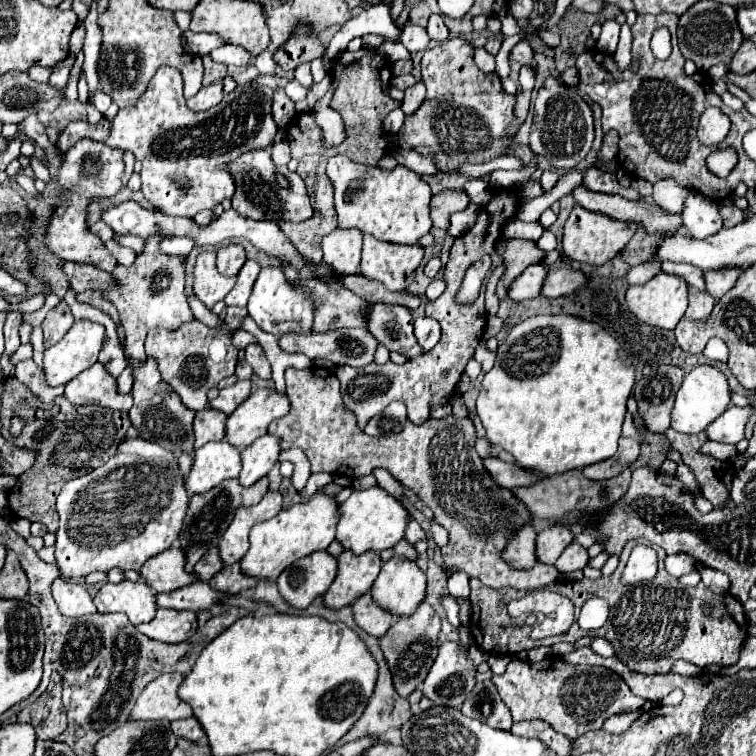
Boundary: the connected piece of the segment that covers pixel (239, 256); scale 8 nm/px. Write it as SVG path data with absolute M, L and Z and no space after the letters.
M228 245L218 249L218 259L216 259L216 267L222 275L230 277L230 275L238 275L238 271L242 269L246 261L246 253L240 245Z

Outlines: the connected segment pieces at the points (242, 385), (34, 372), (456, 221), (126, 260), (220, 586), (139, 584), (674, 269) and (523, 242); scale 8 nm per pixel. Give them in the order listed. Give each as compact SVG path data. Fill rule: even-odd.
M238 381L238 383L222 389L220 395L210 403L210 407L230 415L248 395L250 395L250 381Z
M32 359L20 361L20 363L16 365L14 377L16 377L20 383L28 385L28 389L30 389L44 405L50 405L50 403L54 401L54 397L62 395L62 391L64 391L62 385L60 385L60 387L50 387L50 385L46 385L44 375L42 375L42 369L40 369Z
M468 205L468 209L460 211L460 213L454 213L454 217L450 219L450 227L448 227L448 235L452 235L454 239L456 237L462 237L468 229L472 229L472 225L476 223L476 217L478 217L478 205Z
M114 239L112 241L106 241L106 249L116 257L116 261L120 263L120 265L132 265L134 263L134 259L136 259L136 253L132 251L132 249L128 249L128 247L122 247L120 243L116 243Z
M234 563L230 567L224 567L222 571L218 571L212 579L210 579L210 587L220 591L220 593L240 593L240 591L246 591L246 589L252 589L256 587L258 579L254 577L246 577L242 575L240 571L240 563Z
M144 581L104 583L94 597L100 613L124 613L132 625L148 623L156 615L156 595Z
M662 261L660 263L660 269L668 275L678 275L682 277L688 285L704 291L704 273L702 269L696 269L694 265L684 265L684 263L674 263L674 261Z
M510 239L510 241L500 241L496 245L496 251L504 257L506 263L506 273L502 281L510 285L528 265L542 263L544 251L538 249L538 245L530 239Z

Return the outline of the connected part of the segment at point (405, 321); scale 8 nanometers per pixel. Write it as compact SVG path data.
M372 303L366 311L368 331L376 337L378 343L388 347L390 351L398 351L406 357L416 357L422 353L414 331L412 331L412 315L410 309L402 305L384 305Z

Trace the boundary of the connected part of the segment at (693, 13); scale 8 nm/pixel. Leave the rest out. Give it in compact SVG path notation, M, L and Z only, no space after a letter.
M698 1L678 21L678 47L686 59L696 63L700 73L706 73L716 63L728 65L742 41L744 35L740 33L736 21L736 7L732 5L720 5L716 1Z

